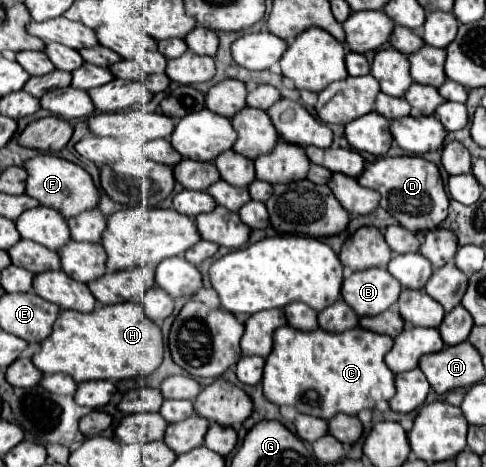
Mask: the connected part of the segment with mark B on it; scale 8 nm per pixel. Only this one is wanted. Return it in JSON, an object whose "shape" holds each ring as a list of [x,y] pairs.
{"shape":[[[382,268],[352,272],[344,278],[342,298],[362,318],[376,316],[388,310],[400,296],[400,282]]]}

